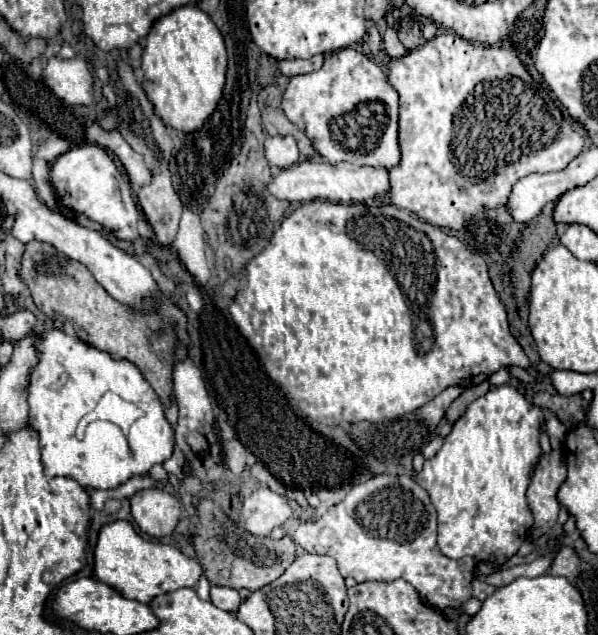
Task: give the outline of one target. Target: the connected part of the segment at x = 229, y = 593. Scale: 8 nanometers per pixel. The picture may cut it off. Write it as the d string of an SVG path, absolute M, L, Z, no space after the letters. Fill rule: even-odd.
M212 586L210 588L210 600L214 606L218 606L220 610L226 610L226 612L236 612L242 598L236 590L232 588L224 588L224 586Z

